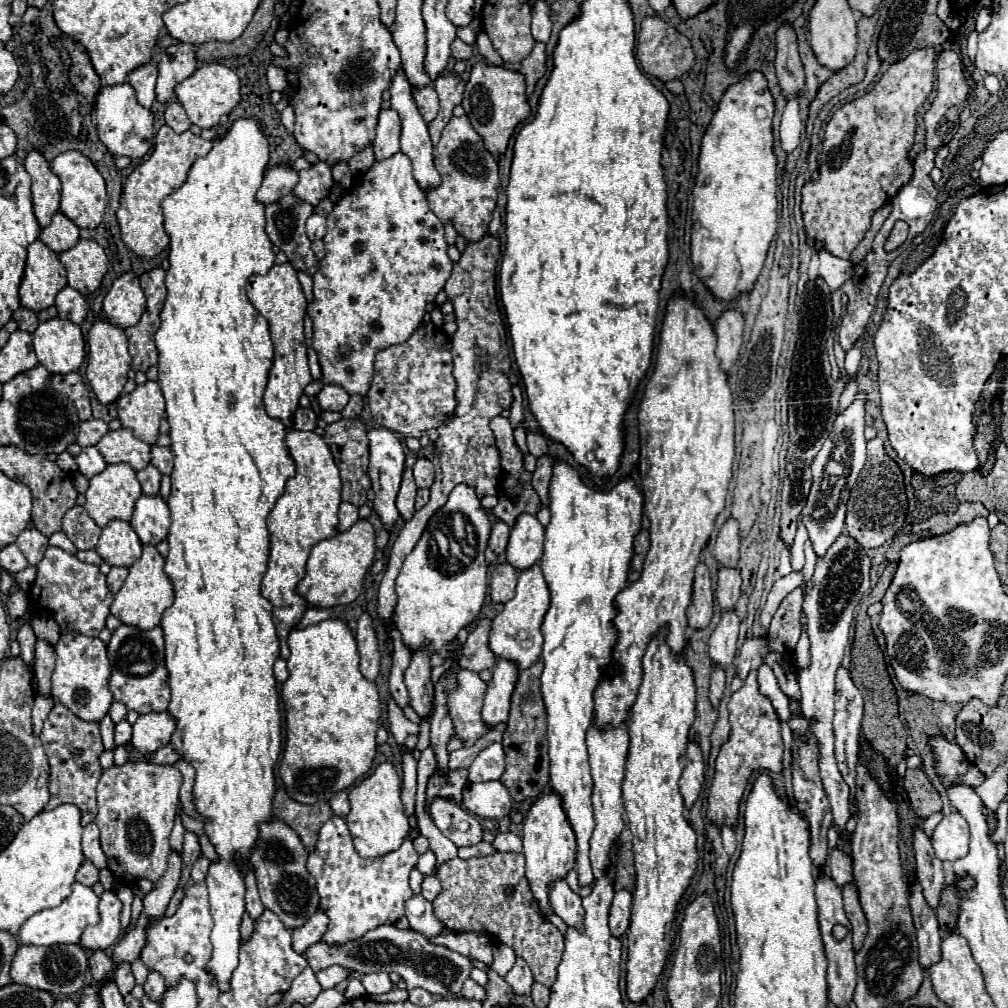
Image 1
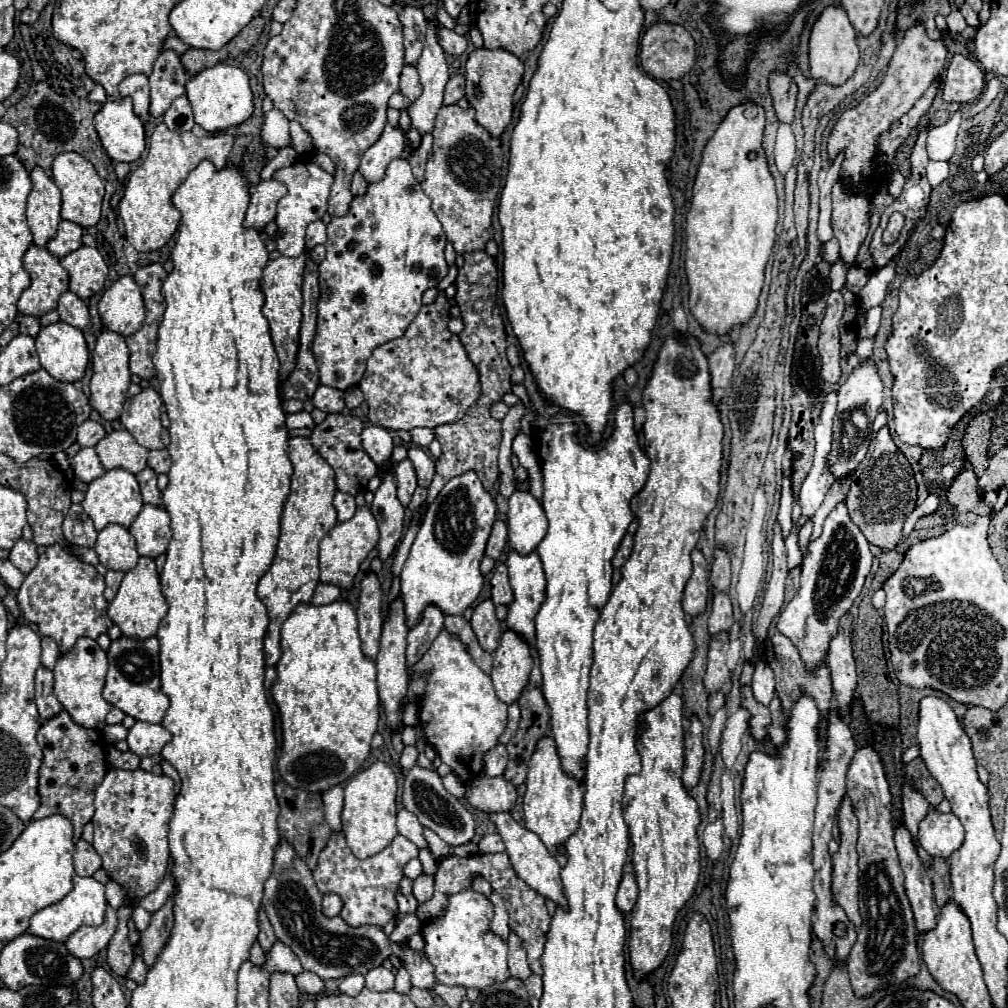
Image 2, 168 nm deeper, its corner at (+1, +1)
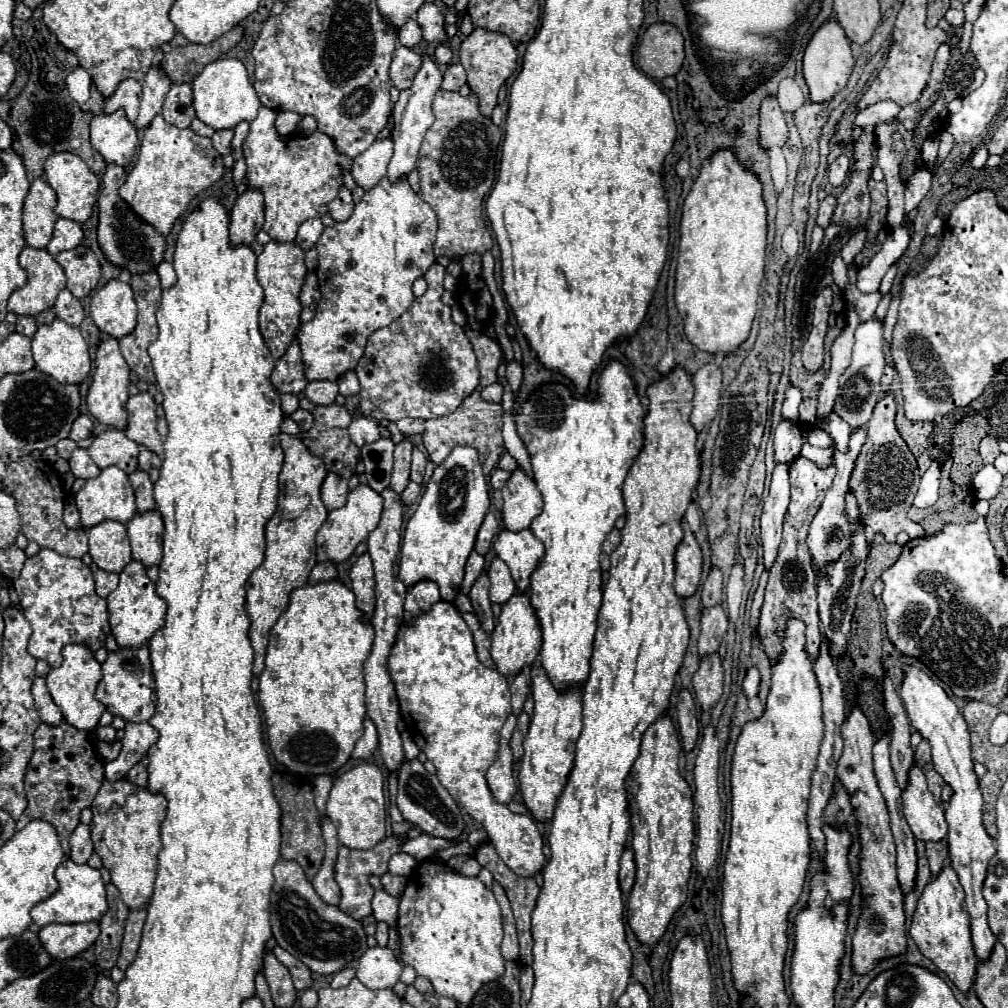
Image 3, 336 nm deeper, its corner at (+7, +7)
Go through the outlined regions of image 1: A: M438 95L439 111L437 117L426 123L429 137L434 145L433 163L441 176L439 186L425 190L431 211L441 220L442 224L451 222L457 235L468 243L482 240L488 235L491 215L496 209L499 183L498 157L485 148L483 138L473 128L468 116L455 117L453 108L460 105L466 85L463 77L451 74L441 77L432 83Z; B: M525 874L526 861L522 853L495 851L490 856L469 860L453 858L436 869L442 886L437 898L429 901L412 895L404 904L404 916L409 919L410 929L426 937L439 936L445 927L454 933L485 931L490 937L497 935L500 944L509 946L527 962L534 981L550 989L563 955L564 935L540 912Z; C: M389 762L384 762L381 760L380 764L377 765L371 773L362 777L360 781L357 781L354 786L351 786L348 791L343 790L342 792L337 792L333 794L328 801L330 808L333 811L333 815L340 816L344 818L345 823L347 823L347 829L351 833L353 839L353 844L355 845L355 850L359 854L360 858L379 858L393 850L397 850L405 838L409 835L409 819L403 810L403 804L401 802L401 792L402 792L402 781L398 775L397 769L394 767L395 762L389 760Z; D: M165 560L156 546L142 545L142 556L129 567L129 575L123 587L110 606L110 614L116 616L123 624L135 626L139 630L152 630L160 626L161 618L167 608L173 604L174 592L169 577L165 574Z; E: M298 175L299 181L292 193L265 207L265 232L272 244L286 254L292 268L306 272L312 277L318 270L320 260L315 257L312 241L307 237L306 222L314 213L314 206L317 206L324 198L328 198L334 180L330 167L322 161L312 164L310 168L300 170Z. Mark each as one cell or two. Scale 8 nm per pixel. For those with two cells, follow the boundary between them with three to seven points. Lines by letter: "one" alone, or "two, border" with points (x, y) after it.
A: two, border (453, 115), (442, 127), (435, 145)
B: two, border (432, 901), (434, 915), (446, 926)
C: two, border (348, 791), (349, 811), (344, 819)
D: one
E: two, border (291, 193), (302, 200), (313, 207)

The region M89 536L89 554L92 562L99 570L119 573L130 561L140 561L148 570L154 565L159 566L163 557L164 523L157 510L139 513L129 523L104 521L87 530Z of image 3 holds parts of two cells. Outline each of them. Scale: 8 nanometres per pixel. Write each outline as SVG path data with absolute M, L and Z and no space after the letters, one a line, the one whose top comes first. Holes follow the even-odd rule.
M157 510L139 513L127 523L132 559L148 570L163 557L164 523Z
M104 521L87 530L89 554L99 570L119 573L132 561L127 524Z

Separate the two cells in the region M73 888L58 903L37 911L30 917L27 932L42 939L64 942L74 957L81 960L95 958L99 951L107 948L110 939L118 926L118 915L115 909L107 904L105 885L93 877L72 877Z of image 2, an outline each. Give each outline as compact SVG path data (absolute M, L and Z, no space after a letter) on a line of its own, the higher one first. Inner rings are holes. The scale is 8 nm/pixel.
M76 874L72 877L73 888L66 897L58 903L49 905L41 911L37 911L30 917L27 932L42 939L66 942L68 937L82 926L98 926L103 923L107 909L105 885L93 877L80 877Z
M107 904L105 917L101 925L78 928L68 937L64 945L78 959L89 960L89 958L95 958L99 951L107 948L118 923L116 910L110 904Z

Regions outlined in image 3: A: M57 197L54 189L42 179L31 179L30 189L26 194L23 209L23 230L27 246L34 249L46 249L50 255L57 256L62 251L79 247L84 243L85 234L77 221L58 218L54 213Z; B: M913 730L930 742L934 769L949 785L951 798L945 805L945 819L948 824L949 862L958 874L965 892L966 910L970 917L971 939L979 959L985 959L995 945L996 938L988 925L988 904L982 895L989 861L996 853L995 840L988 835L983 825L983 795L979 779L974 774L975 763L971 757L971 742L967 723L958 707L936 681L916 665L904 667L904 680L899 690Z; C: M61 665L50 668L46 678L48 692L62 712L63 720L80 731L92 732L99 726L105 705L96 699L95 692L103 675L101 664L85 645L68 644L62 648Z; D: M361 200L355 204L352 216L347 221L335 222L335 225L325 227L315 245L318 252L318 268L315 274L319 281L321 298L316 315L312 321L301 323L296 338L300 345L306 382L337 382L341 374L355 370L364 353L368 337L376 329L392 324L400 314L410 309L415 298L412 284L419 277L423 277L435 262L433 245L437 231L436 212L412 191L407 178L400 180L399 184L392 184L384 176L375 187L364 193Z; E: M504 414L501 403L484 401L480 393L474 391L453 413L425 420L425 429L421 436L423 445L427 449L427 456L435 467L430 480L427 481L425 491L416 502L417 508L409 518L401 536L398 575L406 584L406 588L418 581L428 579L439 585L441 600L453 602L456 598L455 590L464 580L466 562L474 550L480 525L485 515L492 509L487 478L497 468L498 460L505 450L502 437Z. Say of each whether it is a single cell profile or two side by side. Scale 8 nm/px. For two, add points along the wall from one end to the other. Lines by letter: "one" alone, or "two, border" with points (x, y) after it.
A: two, border (59, 218), (54, 223), (46, 248)
B: one
C: one
D: one
E: two, border (435, 464), (442, 461), (457, 443), (466, 443), (477, 450), (478, 460), (487, 477)

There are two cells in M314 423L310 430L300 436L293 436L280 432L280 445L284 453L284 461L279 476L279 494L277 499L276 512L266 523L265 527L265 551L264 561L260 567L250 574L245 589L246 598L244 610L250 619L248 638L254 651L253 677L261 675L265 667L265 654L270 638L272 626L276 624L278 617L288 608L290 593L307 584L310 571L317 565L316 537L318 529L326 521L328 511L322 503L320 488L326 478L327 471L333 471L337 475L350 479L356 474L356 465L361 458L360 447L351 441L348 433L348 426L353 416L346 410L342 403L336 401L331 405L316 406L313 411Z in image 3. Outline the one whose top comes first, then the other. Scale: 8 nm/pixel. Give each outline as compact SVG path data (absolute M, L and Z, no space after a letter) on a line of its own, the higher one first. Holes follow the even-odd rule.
M338 401L331 405L316 406L313 416L314 423L311 429L300 435L302 443L312 456L319 457L324 462L327 471L333 471L346 480L350 479L356 474L356 465L361 458L360 447L351 441L348 433L348 426L354 417Z
M280 432L284 461L279 476L276 512L266 523L264 561L250 574L245 589L244 610L250 619L248 638L254 651L253 677L261 675L272 626L288 608L290 593L307 584L310 571L317 565L316 537L328 511L322 503L320 488L327 470L319 457L309 453L300 436Z

